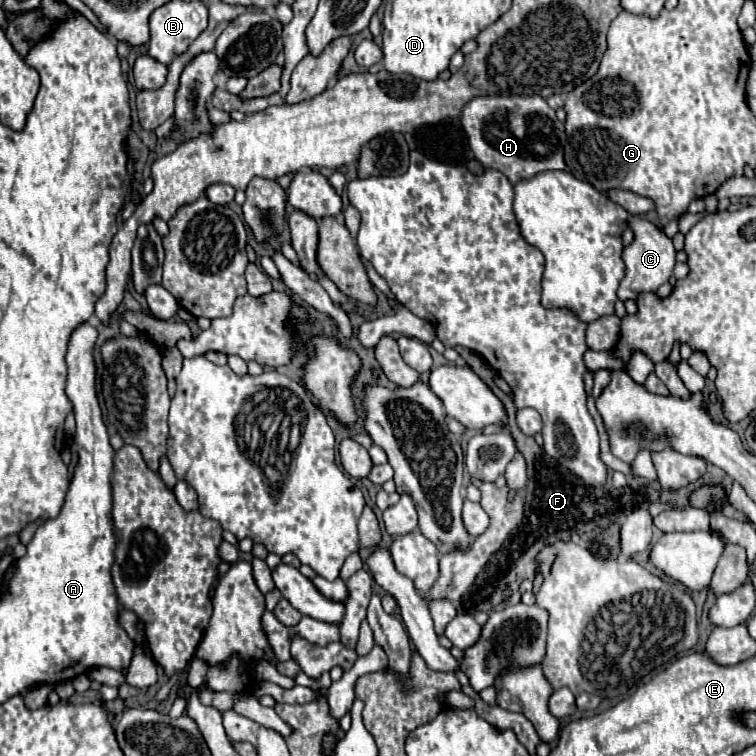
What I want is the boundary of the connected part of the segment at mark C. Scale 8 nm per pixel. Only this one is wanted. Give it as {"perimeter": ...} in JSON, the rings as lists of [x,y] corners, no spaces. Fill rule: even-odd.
{"perimeter":[[[633,215],[629,219],[629,227],[633,229],[633,243],[623,249],[623,263],[625,263],[625,277],[619,283],[617,297],[621,301],[625,299],[637,299],[641,291],[657,291],[673,273],[675,265],[675,249],[671,239],[647,217],[643,215]]]}

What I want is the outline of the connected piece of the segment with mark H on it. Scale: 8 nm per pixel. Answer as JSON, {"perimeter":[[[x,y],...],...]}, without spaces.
{"perimeter":[[[487,95],[471,99],[461,113],[473,155],[487,169],[501,171],[511,183],[529,179],[549,169],[565,169],[563,123],[539,95]]]}

